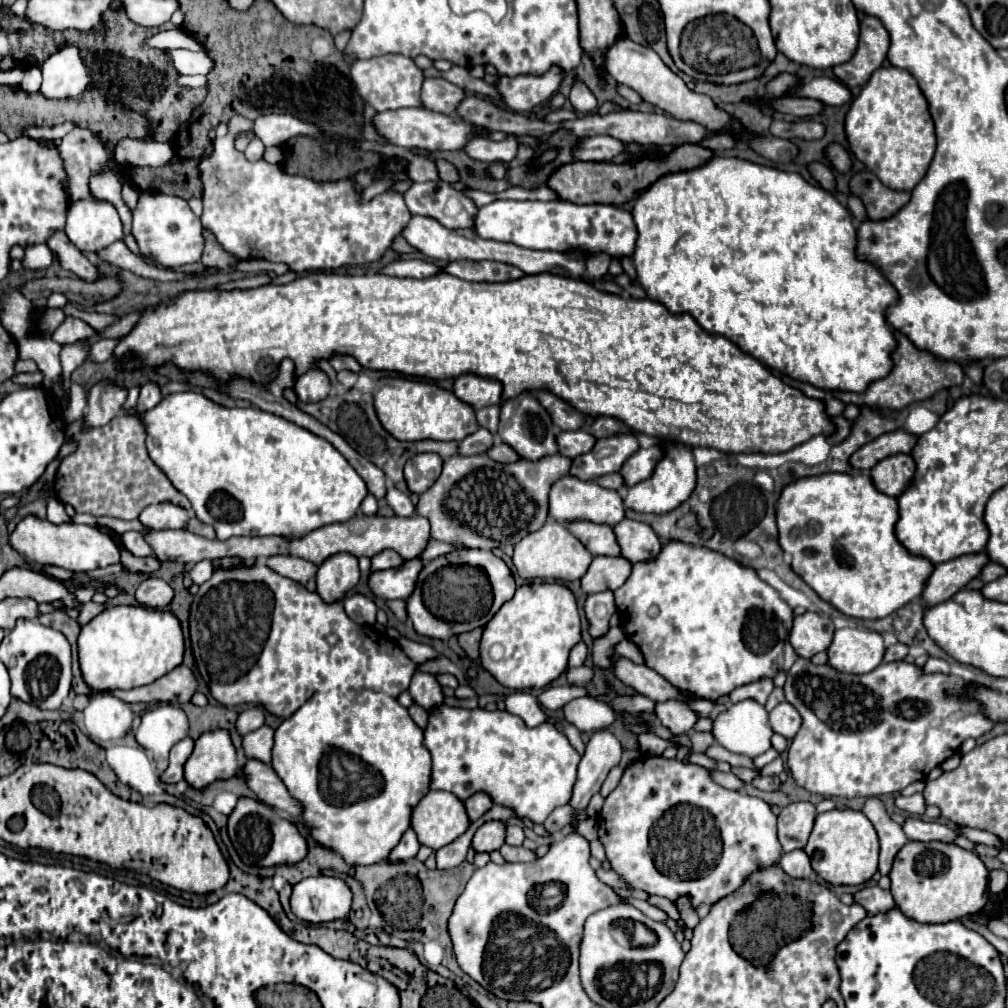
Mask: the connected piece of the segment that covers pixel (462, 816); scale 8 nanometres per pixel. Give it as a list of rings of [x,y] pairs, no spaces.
[[[430,791],[412,809],[410,827],[426,847],[440,849],[468,829],[470,821],[464,803],[448,791]]]

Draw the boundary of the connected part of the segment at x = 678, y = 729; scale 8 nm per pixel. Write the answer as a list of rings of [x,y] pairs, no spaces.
[[[670,699],[670,701],[664,701],[664,703],[656,703],[656,717],[674,735],[688,733],[694,727],[694,723],[698,721],[696,713],[692,709],[688,709],[686,703],[680,703],[676,699]]]

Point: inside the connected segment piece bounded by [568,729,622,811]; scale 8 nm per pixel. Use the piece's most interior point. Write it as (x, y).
(603, 752)

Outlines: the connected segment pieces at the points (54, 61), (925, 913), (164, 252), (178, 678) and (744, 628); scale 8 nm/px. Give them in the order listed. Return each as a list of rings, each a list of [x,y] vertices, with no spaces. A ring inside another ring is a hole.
[[[64,47],[42,63],[40,93],[46,99],[80,97],[90,83],[86,65],[76,47]]]
[[[908,841],[890,871],[890,893],[898,909],[920,923],[948,923],[980,913],[988,901],[988,869],[980,857],[954,843]]]
[[[142,193],[134,211],[134,219],[132,219],[132,235],[138,243],[138,249],[144,257],[152,259],[158,265],[164,267],[182,267],[182,265],[192,265],[196,261],[200,261],[202,253],[204,253],[204,227],[198,215],[192,213],[192,209],[188,207],[188,201],[176,195],[162,195],[162,193]]]
[[[180,665],[150,685],[130,689],[130,691],[114,689],[114,691],[110,691],[110,695],[118,697],[126,703],[144,701],[144,703],[180,705],[180,703],[188,703],[190,697],[194,695],[194,691],[196,691],[196,677],[192,675],[192,671],[186,665]]]
[[[680,541],[664,543],[660,555],[648,563],[636,563],[630,577],[614,591],[622,629],[634,641],[650,669],[668,679],[674,687],[690,691],[704,699],[718,699],[740,685],[760,679],[774,679],[778,671],[788,671],[796,653],[788,641],[786,617],[792,619],[792,607],[764,583],[754,569],[738,561],[696,545]],[[650,607],[658,607],[658,615],[648,615]]]

